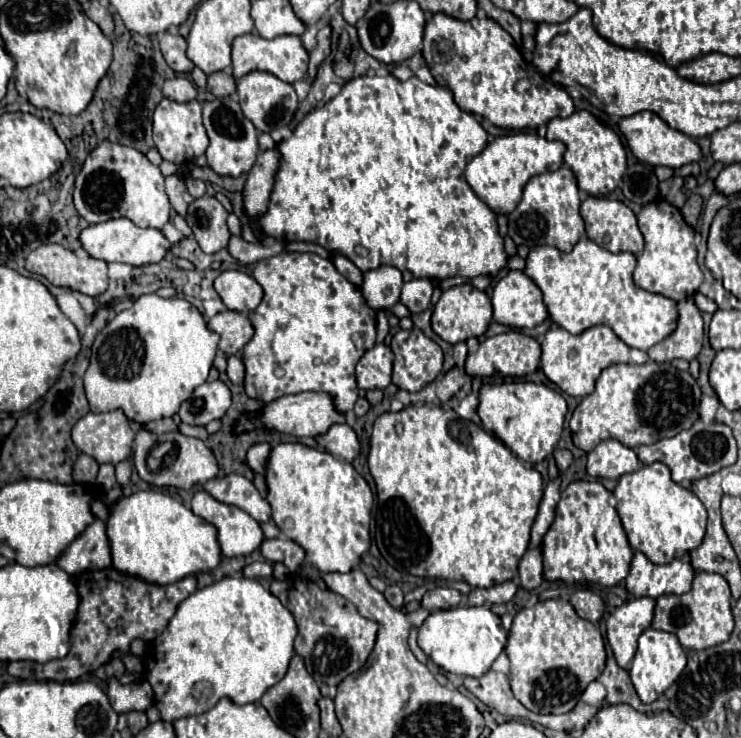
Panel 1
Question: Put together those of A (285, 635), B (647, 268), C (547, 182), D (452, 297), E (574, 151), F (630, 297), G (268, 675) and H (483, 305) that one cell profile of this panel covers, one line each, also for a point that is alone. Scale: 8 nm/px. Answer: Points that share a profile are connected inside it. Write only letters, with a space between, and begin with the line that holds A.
A G
B
C
D H
E
F

